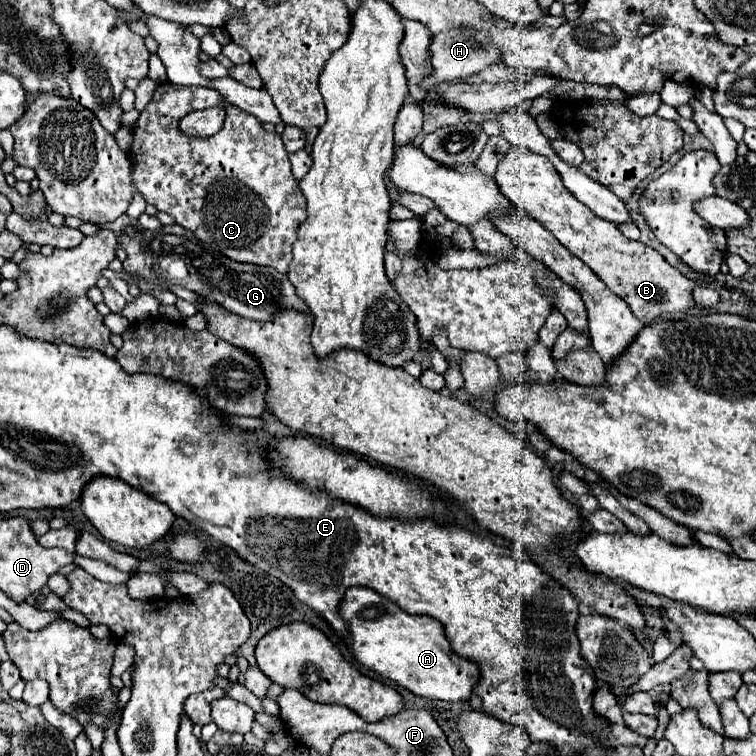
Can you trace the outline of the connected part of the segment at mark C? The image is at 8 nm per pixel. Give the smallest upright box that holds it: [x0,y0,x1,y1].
[133,83,307,273]

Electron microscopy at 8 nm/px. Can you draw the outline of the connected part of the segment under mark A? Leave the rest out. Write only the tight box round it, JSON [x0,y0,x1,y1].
[339,587,479,701]

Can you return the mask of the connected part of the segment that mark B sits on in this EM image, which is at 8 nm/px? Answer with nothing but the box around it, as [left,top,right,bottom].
[495,147,699,325]

